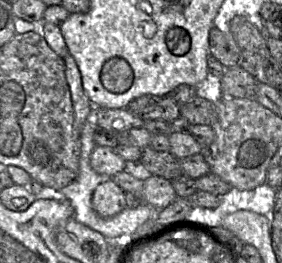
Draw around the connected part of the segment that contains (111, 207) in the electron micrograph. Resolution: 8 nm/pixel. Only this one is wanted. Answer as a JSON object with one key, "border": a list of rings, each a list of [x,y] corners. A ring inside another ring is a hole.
{"border":[[[104,178],[93,192],[92,208],[102,218],[115,216],[126,208],[125,191],[111,178]]]}

